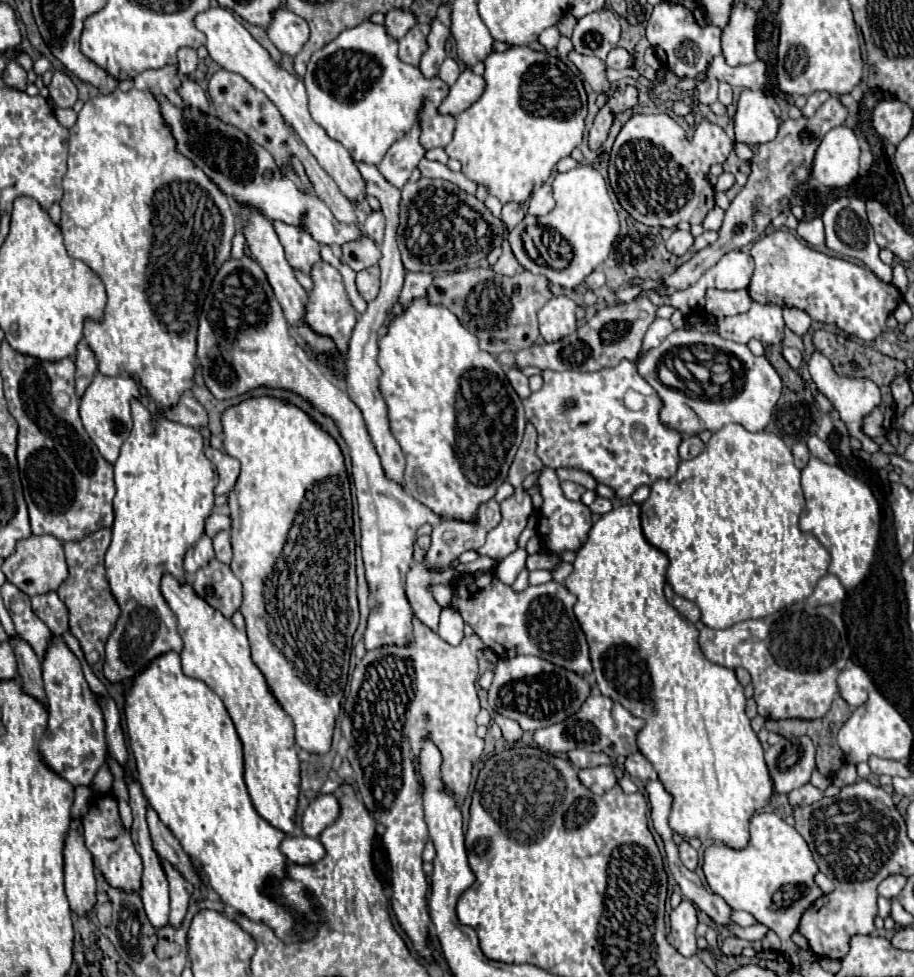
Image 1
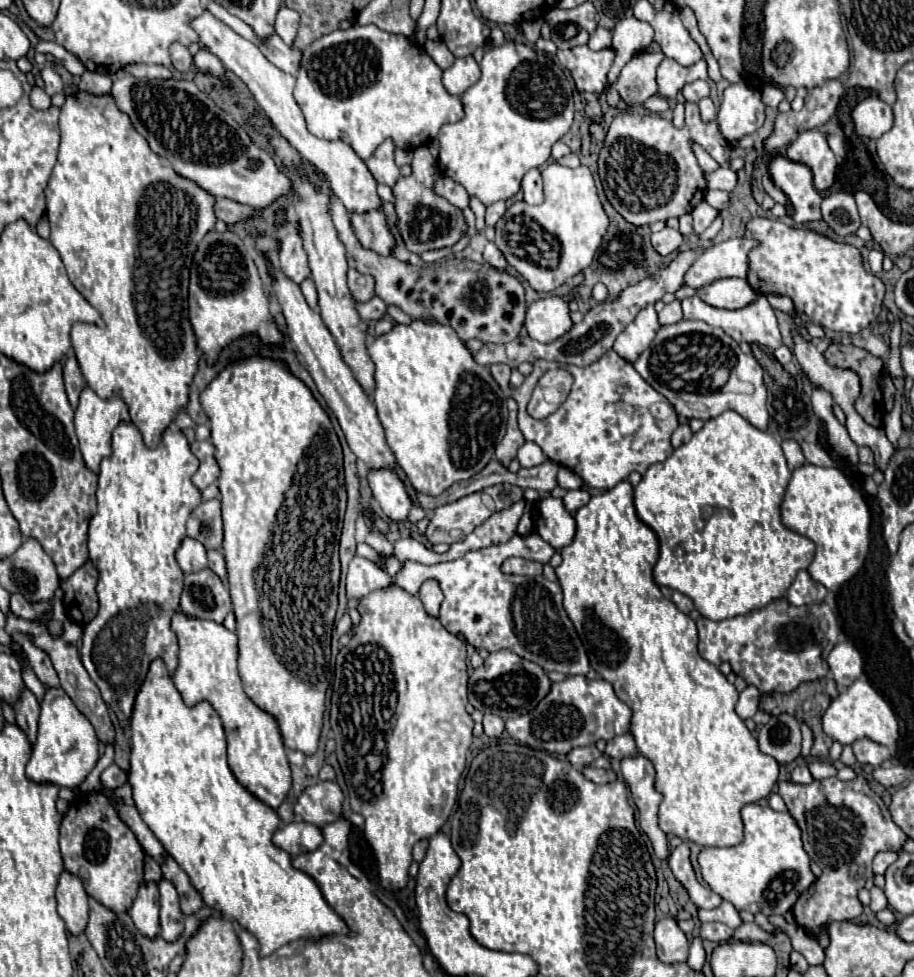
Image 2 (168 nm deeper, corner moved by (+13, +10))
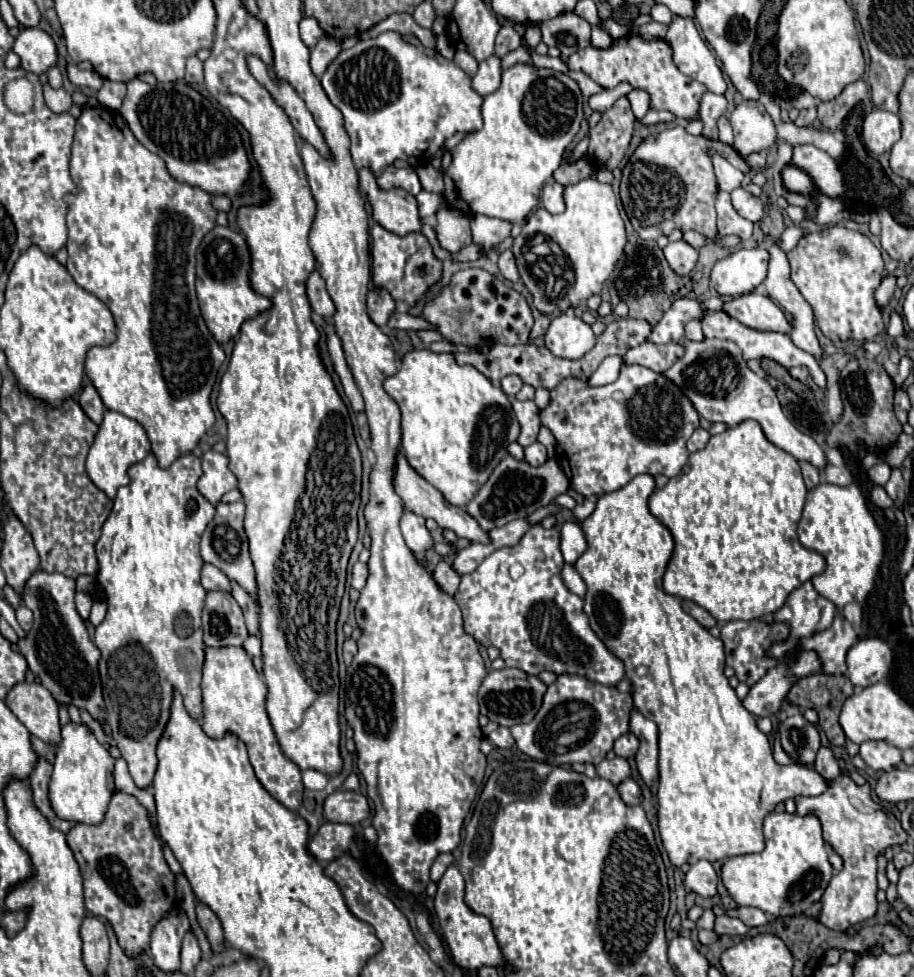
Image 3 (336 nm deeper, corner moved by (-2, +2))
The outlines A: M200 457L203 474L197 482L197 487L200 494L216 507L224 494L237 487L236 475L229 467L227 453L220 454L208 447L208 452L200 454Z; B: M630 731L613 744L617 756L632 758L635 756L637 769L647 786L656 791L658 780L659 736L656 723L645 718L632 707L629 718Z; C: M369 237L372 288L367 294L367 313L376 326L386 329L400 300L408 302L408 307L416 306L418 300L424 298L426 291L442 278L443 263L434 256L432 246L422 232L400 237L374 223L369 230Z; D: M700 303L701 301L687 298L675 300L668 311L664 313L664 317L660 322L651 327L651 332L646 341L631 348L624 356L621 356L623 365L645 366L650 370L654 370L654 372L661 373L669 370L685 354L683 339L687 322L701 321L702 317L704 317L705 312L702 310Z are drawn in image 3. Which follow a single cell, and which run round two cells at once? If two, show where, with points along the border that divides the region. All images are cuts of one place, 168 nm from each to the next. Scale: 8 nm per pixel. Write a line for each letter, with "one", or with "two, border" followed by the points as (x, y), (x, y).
A: one
B: two, border (630, 731), (638, 741), (635, 755)
C: two, border (372, 288), (384, 289), (396, 303)
D: two, border (647, 339), (655, 343), (665, 343), (677, 339), (682, 340)

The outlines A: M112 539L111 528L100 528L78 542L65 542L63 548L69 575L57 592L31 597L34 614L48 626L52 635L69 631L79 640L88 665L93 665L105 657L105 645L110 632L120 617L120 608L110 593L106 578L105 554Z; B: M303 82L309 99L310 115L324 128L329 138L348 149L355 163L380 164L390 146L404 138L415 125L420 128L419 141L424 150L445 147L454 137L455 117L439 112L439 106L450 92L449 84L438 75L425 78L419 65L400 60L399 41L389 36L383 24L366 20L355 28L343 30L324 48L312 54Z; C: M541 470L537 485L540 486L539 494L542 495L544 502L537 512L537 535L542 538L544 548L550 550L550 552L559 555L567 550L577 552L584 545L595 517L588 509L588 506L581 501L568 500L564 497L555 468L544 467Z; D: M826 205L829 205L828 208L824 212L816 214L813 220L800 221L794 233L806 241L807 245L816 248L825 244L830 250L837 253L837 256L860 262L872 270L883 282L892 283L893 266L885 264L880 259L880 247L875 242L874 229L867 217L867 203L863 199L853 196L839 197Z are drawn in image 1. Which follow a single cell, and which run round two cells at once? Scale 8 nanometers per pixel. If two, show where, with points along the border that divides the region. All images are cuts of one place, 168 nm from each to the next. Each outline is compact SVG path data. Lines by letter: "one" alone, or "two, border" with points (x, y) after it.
A: two, border (57, 592), (57, 596), (68, 612), (69, 630)
B: one
C: one
D: two, border (820, 213), (824, 226), (825, 243)

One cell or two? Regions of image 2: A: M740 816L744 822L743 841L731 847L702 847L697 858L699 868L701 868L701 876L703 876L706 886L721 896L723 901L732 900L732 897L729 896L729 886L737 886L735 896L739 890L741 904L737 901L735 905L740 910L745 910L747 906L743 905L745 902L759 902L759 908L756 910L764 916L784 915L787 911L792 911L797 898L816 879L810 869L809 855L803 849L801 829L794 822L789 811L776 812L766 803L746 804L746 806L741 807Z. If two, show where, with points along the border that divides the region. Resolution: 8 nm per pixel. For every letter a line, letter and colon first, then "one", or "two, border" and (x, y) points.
A: one

